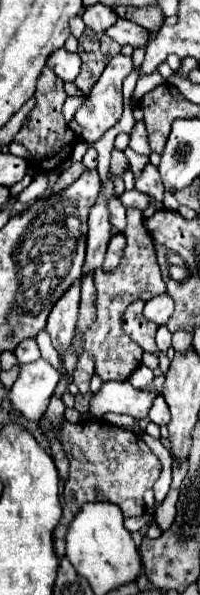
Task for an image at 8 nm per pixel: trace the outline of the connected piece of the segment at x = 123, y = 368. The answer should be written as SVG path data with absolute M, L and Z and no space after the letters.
M127 209L127 227L121 233L127 239L121 263L111 273L97 269L93 277L97 289L97 299L95 299L97 317L87 329L87 333L83 333L83 341L81 341L81 347L95 355L97 375L103 381L127 381L129 375L141 365L143 349L139 349L139 345L135 345L135 341L131 341L121 327L121 315L127 309L127 305L137 299L149 301L165 293L165 283L161 279L161 271L155 259L153 239L143 225L143 215L139 209Z

